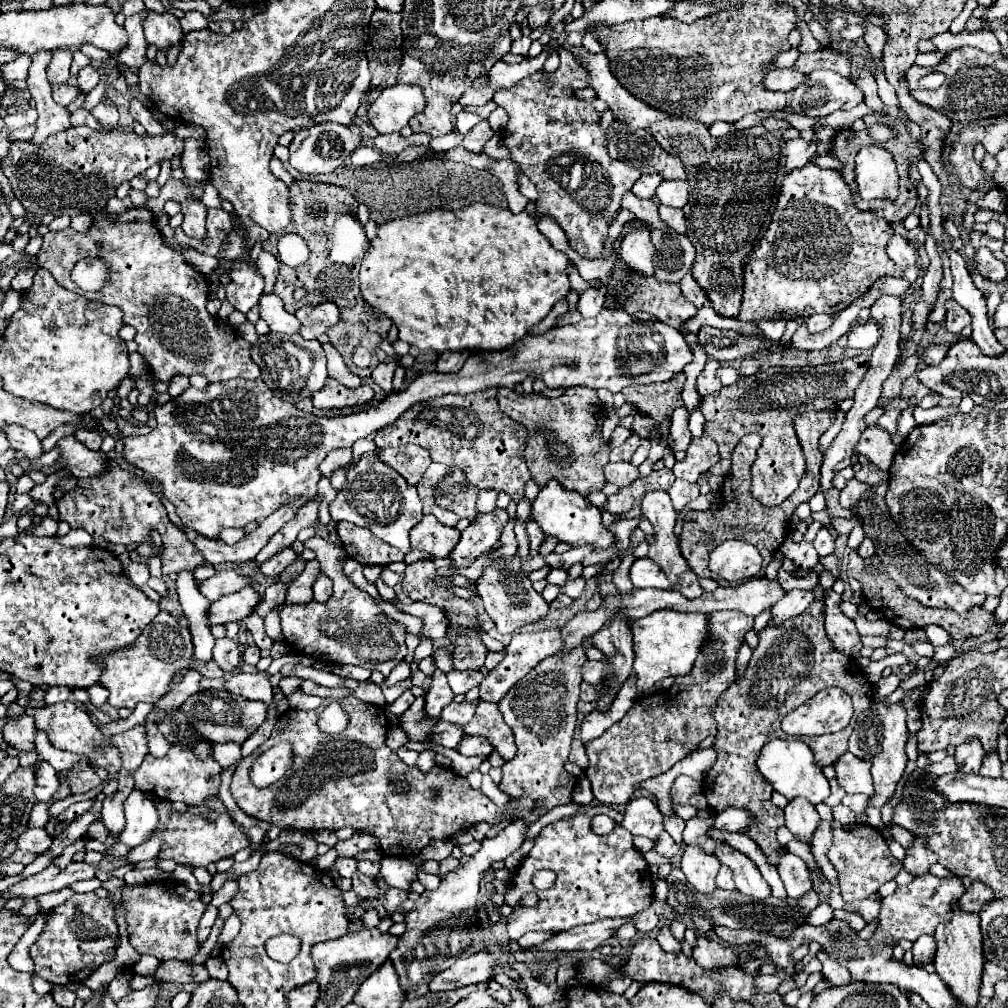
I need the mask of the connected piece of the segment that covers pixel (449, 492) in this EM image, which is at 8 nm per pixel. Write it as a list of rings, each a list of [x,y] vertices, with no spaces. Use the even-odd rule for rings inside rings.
[[[452,469],[450,477],[440,481],[438,485],[446,491],[442,497],[436,497],[436,503],[440,507],[446,507],[446,509],[458,513],[460,517],[474,519],[478,515],[478,511],[474,509],[478,489],[466,483],[466,477],[460,469]]]

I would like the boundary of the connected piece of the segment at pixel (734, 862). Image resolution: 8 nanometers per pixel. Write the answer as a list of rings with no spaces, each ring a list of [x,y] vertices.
[[[720,843],[714,851],[714,855],[718,857],[718,861],[726,867],[730,867],[734,871],[736,877],[736,889],[744,895],[756,897],[756,899],[766,899],[770,897],[770,887],[764,881],[764,877],[760,875],[758,867],[740,851],[736,851],[734,847],[730,847],[728,843]]]

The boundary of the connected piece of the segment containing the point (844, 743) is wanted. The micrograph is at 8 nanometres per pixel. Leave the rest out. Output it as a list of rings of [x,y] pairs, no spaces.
[[[846,727],[840,733],[810,737],[808,739],[808,747],[812,749],[812,753],[816,757],[816,763],[822,765],[822,767],[832,765],[848,749],[850,733],[852,733],[852,727]]]

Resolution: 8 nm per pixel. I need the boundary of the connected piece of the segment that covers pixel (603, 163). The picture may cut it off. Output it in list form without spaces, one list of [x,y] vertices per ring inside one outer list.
[[[560,47],[560,67],[554,73],[536,71],[526,79],[518,81],[512,89],[500,89],[494,93],[494,101],[506,109],[508,125],[502,131],[502,141],[508,147],[512,159],[522,167],[524,175],[536,185],[538,201],[536,201],[536,217],[550,215],[564,229],[568,243],[582,257],[600,259],[604,257],[608,229],[614,221],[608,221],[612,213],[618,215],[620,201],[626,191],[640,179],[640,171],[632,165],[626,165],[618,159],[612,159],[606,149],[606,135],[600,129],[600,113],[592,107],[592,103],[584,103],[578,99],[570,87],[588,87],[588,73],[580,67],[570,51]]]

